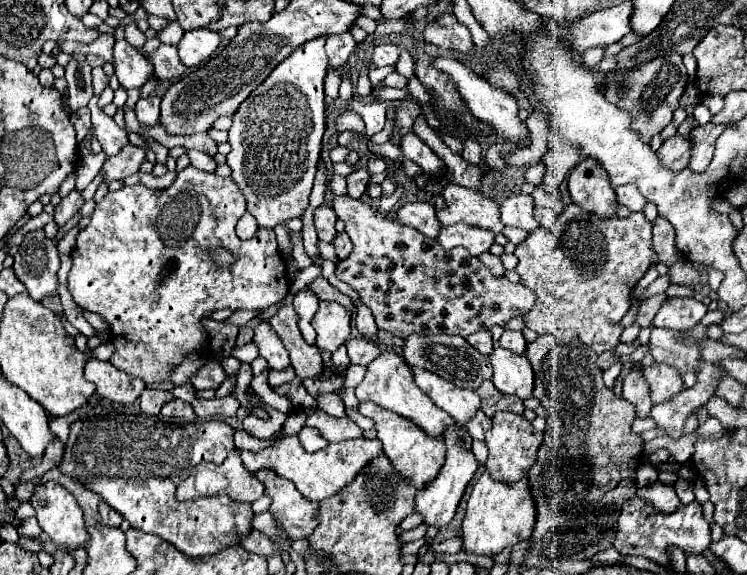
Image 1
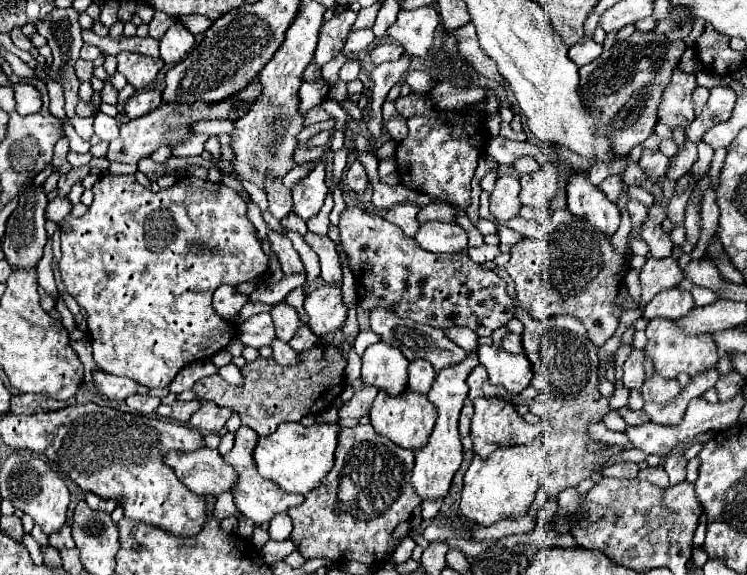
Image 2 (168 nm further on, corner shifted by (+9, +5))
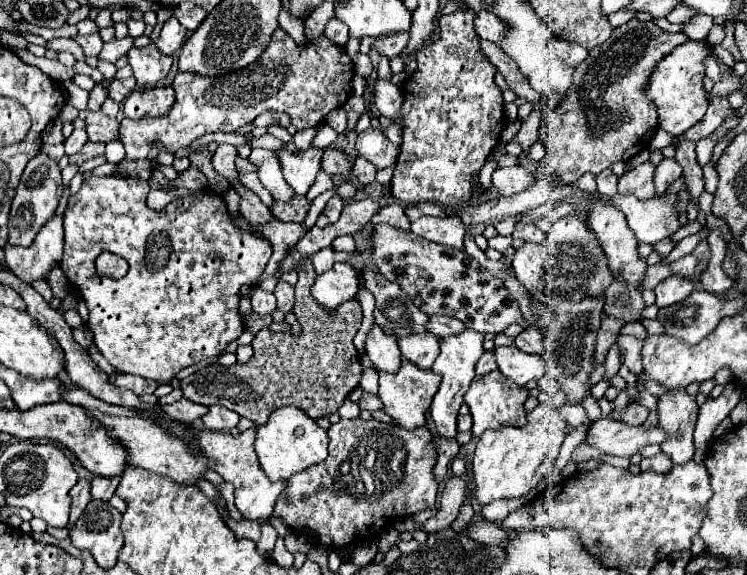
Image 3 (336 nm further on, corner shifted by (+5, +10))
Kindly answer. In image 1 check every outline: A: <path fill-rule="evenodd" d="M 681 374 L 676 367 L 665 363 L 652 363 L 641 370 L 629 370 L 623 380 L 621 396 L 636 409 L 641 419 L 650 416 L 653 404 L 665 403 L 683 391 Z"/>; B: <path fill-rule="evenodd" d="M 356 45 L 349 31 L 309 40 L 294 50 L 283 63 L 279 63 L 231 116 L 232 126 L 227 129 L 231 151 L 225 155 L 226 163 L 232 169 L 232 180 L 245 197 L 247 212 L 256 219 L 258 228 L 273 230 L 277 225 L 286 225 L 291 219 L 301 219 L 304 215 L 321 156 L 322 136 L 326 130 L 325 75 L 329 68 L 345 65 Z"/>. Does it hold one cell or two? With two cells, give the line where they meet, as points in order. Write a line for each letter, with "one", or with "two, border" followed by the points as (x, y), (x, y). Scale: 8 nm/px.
A: two, border (641, 369), (642, 377), (648, 385), (648, 395), (652, 404)
B: two, border (326, 38), (324, 52), (329, 67)

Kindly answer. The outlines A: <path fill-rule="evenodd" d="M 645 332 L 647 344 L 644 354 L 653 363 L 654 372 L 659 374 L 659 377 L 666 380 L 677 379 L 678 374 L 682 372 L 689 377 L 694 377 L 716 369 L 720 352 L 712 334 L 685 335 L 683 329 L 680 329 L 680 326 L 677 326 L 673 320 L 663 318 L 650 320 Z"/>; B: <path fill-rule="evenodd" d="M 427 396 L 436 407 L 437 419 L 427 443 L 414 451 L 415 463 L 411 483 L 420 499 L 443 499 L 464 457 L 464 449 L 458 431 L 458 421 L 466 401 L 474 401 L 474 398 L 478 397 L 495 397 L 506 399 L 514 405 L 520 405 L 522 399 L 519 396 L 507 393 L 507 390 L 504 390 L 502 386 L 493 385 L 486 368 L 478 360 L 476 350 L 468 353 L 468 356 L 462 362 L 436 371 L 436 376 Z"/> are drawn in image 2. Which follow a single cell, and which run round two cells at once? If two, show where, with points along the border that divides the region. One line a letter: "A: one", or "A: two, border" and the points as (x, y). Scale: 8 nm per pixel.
A: one
B: two, border (479, 362), (466, 377), (468, 400)

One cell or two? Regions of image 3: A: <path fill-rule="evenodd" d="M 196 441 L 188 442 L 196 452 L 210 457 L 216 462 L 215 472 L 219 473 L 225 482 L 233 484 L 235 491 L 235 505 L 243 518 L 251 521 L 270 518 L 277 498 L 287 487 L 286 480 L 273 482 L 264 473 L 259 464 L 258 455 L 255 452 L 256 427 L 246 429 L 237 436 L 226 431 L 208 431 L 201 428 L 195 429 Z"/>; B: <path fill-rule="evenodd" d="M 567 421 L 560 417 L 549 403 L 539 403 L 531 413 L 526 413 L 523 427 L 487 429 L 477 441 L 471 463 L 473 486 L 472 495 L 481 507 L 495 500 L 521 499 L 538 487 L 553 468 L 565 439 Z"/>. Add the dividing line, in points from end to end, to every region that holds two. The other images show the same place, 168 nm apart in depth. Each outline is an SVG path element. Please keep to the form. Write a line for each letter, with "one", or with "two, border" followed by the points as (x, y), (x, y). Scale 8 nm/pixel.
A: one
B: one

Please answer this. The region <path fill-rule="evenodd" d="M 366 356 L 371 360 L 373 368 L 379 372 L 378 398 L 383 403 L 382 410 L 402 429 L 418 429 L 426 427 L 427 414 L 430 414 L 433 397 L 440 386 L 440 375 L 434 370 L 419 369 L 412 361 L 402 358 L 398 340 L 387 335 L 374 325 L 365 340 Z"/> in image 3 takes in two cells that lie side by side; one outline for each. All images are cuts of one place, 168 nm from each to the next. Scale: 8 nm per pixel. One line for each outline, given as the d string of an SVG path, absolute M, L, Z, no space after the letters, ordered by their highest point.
M374 325L365 340L366 356L371 360L373 368L378 372L397 374L399 372L402 355L398 340L393 335L387 335Z
M402 358L397 374L379 372L378 398L383 403L382 410L402 429L418 429L426 427L427 414L430 414L433 397L440 386L440 375L434 370L419 369L412 361Z

